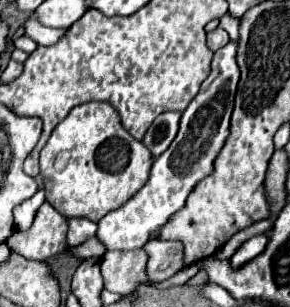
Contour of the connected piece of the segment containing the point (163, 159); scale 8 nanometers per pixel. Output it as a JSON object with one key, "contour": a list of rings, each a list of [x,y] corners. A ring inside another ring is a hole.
{"contour":[[[230,41],[214,53],[212,77],[202,83],[200,93],[184,109],[180,117],[178,135],[174,137],[170,147],[154,159],[144,187],[122,207],[106,213],[98,221],[98,241],[108,251],[128,251],[142,247],[142,243],[146,243],[154,233],[158,233],[162,221],[166,221],[174,211],[178,211],[178,207],[182,207],[194,185],[206,175],[210,175],[212,163],[218,151],[222,149],[230,127],[230,113],[234,107],[234,95],[240,77],[240,69],[236,65],[236,49],[238,41]]]}

